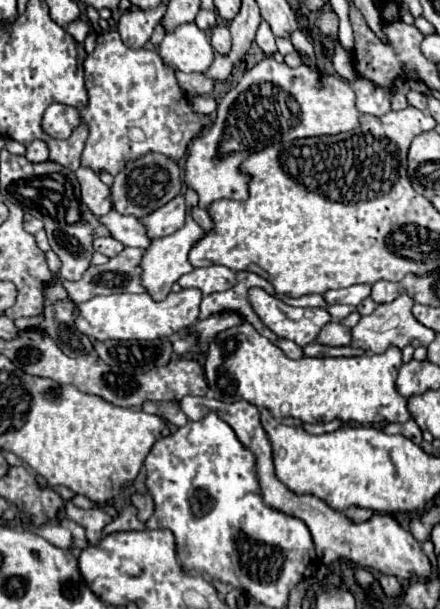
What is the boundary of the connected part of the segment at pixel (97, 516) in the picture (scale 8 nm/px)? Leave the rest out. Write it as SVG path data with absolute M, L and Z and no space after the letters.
M71 501L65 505L67 517L73 519L75 523L83 525L87 529L87 539L91 545L95 545L101 539L101 529L111 521L111 517L107 513L103 513L101 509L81 509L77 505L73 505Z

